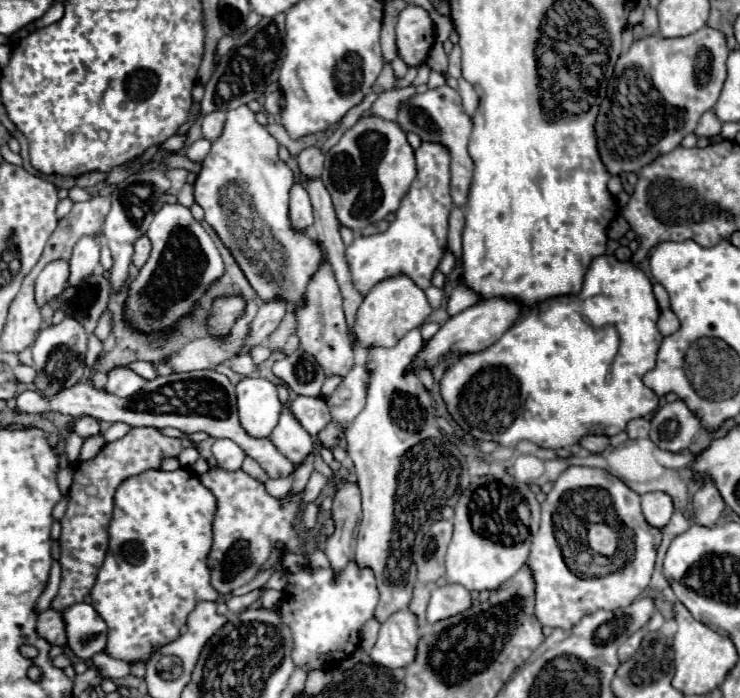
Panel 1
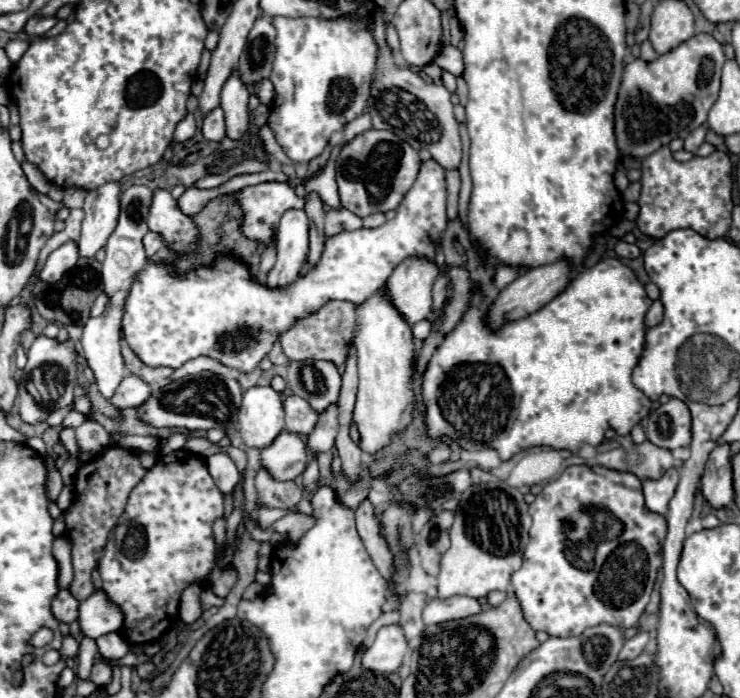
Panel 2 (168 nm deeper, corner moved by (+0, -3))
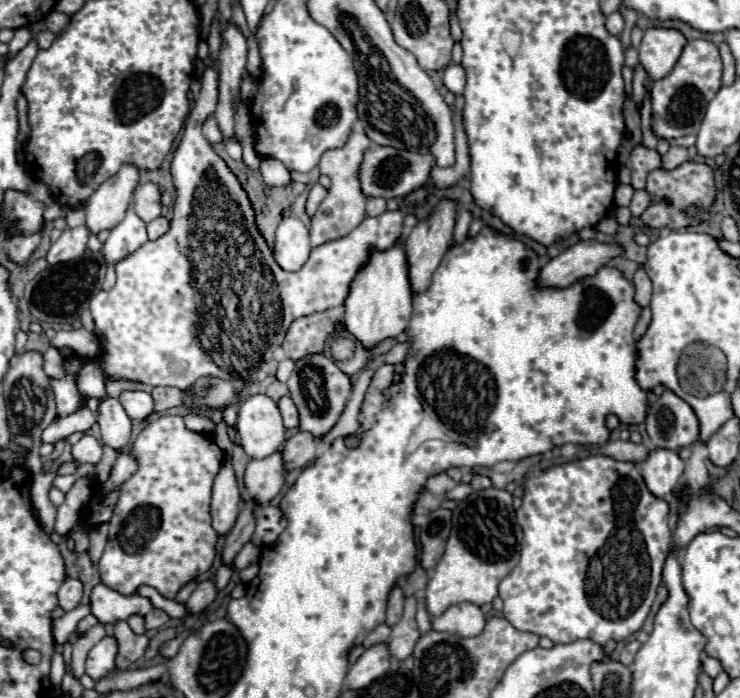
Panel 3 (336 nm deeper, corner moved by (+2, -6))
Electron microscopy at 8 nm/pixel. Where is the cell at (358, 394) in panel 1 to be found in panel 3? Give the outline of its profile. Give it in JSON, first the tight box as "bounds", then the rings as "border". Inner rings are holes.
{"bounds":[283,431,321,471],"border":[[[297,431],[289,437],[289,441],[283,447],[283,459],[285,459],[285,467],[289,471],[305,467],[307,463],[315,461],[317,457],[317,447],[319,447],[321,439],[313,437],[307,431]]]}

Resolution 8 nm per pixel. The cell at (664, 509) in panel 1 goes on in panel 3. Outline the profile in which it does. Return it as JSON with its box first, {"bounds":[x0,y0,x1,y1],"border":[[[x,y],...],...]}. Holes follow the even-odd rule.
{"bounds":[641,449,685,499],"border":[[[651,449],[649,459],[641,463],[641,475],[647,483],[647,489],[659,499],[665,499],[677,487],[683,469],[685,463],[681,457],[669,449]]]}

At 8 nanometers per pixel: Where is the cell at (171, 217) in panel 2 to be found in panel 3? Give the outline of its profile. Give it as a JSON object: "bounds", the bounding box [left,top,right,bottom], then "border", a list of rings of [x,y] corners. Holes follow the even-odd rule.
{"bounds":[133,183,161,223],"border":[[[143,183],[135,189],[133,195],[133,203],[135,203],[135,211],[137,215],[149,223],[157,217],[161,217],[161,191],[155,183]]]}

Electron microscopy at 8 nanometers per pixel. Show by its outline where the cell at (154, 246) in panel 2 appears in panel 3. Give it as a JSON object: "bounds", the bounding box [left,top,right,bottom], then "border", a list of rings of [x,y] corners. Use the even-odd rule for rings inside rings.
{"bounds":[147,217,169,241],"border":[[[159,217],[155,219],[153,223],[147,223],[147,233],[149,233],[149,239],[155,241],[159,239],[161,235],[165,235],[169,231],[169,221],[165,217]]]}

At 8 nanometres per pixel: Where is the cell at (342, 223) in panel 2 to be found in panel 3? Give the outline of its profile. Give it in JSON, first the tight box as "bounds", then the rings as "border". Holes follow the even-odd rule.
{"bounds":[311,131,373,247],"border":[[[353,131],[345,145],[325,151],[325,155],[321,157],[319,171],[331,179],[331,189],[329,189],[327,197],[321,201],[317,213],[311,217],[311,245],[313,247],[339,239],[339,237],[345,237],[365,219],[367,199],[361,195],[361,189],[357,183],[357,167],[361,163],[361,155],[363,155],[365,147],[371,147],[371,145],[373,145],[371,139],[363,131]]]}

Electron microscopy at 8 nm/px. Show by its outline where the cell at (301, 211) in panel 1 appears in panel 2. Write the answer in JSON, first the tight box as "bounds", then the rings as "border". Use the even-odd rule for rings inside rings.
{"bounds":[267,210,309,288],"border":[[[287,210],[277,230],[277,262],[267,274],[271,288],[289,286],[301,272],[309,252],[309,218],[303,210]]]}

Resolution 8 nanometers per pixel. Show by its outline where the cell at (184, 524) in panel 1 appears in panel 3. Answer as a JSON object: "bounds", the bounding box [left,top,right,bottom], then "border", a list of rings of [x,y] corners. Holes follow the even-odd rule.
{"bounds":[97,417,225,599],"border":[[[153,417],[135,439],[131,453],[139,461],[137,473],[121,485],[121,495],[109,521],[107,547],[97,563],[101,583],[121,595],[137,595],[141,585],[155,587],[165,599],[175,599],[177,591],[197,575],[205,573],[215,557],[217,531],[211,525],[211,487],[225,459],[221,449],[205,433],[185,429],[183,417]]]}

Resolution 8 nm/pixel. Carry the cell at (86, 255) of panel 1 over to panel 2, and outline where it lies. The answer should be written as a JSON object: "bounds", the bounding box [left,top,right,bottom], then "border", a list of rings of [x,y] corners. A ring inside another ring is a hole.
{"bounds":[79,182,121,258],"border":[[[119,182],[103,184],[101,188],[87,192],[85,204],[83,204],[85,220],[83,220],[83,230],[79,238],[81,256],[91,258],[101,246],[105,246],[119,218],[119,208],[121,208],[119,196],[121,196]]]}

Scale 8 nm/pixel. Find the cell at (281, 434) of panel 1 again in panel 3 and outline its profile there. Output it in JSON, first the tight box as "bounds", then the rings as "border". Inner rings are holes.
{"bounds":[245,451,287,503],"border":[[[275,451],[265,459],[251,459],[245,469],[245,487],[257,503],[269,503],[279,495],[287,473],[281,451]]]}

